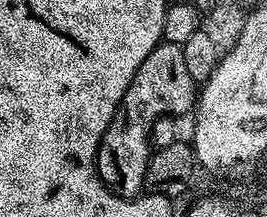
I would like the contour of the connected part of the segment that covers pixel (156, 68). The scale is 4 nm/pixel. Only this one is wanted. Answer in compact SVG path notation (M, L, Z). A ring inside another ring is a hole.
M160 41L142 60L126 96L122 96L120 106L114 112L114 120L106 128L96 153L96 170L100 179L115 194L122 198L135 198L145 189L144 177L148 171L148 159L154 153L151 139L152 125L168 115L179 116L193 109L198 97L198 84L186 69L184 47Z

